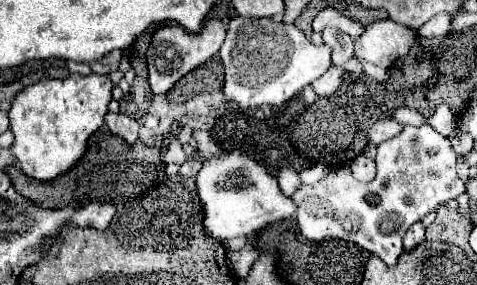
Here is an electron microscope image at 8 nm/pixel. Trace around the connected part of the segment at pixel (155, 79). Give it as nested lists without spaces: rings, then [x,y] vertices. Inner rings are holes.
[[[209,19],[197,35],[187,33],[179,25],[165,25],[153,33],[151,45],[147,49],[147,65],[149,65],[149,85],[155,95],[165,95],[183,75],[193,71],[195,67],[209,61],[225,41],[225,27],[219,19]]]

